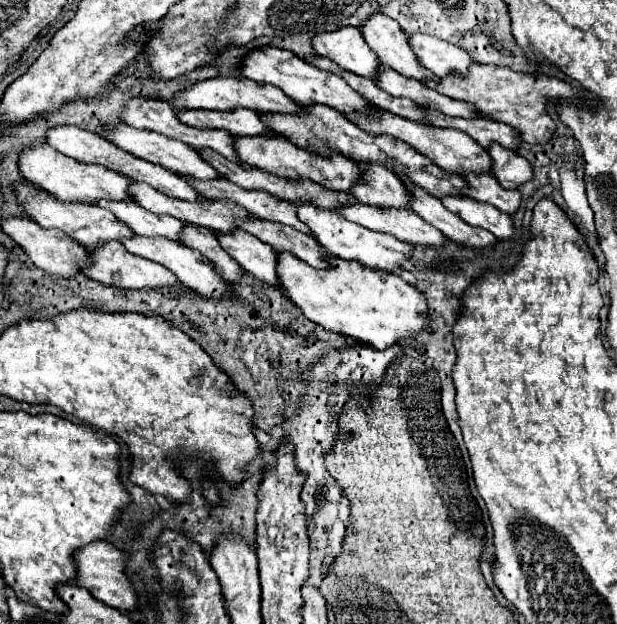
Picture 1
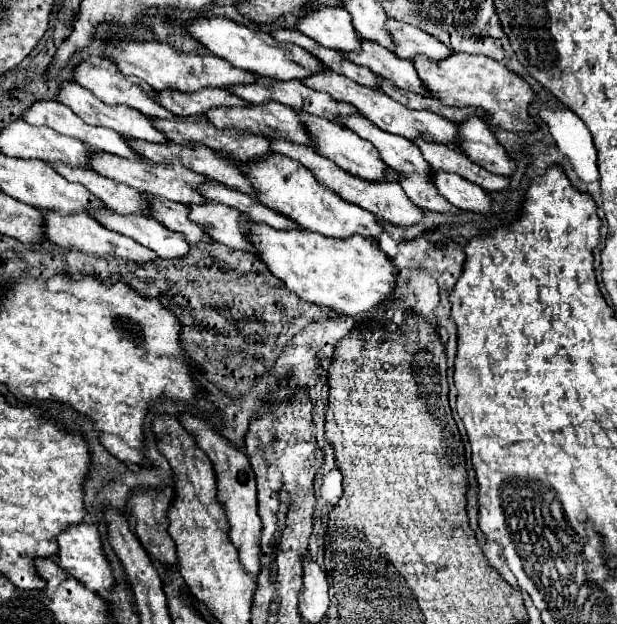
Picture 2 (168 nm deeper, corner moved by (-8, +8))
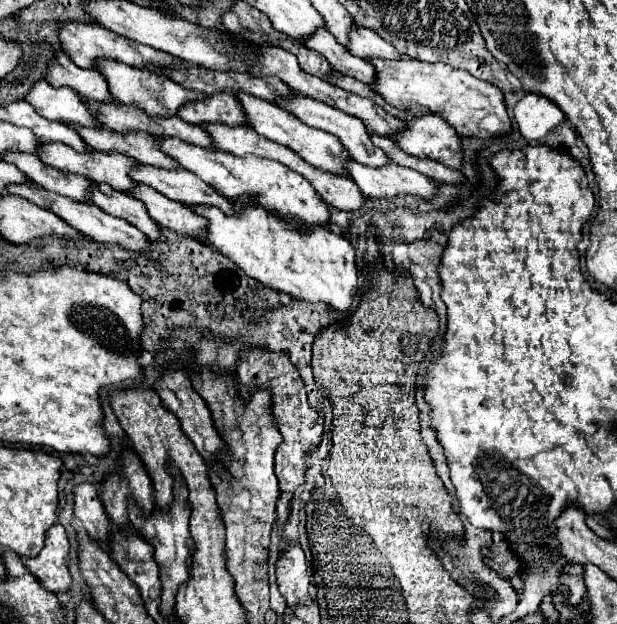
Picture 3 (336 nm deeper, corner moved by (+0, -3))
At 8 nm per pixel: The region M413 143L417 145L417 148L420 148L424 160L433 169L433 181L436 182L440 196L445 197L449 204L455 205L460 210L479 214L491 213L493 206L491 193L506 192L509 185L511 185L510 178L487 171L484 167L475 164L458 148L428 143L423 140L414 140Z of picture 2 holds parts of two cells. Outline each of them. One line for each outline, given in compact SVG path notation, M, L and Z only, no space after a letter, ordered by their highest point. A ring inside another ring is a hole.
M414 140L413 143L420 148L424 160L433 170L443 170L448 173L456 173L461 178L487 189L488 192L506 192L511 185L510 178L502 177L487 171L484 167L475 164L467 155L458 148L450 148L448 145L428 143L423 140Z
M433 170L433 181L436 182L440 196L460 210L479 214L492 212L493 198L487 189L480 188L456 173L443 170Z

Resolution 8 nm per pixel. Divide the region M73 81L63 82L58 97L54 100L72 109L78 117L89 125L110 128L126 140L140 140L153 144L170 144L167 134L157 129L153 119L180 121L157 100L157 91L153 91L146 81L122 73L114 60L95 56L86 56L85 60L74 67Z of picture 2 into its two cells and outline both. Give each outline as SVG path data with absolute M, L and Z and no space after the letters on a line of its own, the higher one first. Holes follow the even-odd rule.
M86 56L85 60L74 67L72 72L73 81L79 83L80 86L85 87L85 89L88 89L88 92L93 93L94 96L98 97L104 104L115 106L125 105L153 119L176 122L182 120L182 118L177 117L168 111L168 109L165 109L165 107L161 107L160 102L157 100L157 91L153 91L153 89L146 84L146 81L135 77L135 75L125 75L118 69L114 60L97 56Z
M74 81L63 82L58 97L54 100L63 103L63 105L67 105L69 109L72 109L78 117L84 122L89 123L89 125L110 128L120 133L126 140L140 140L152 142L153 144L171 143L171 139L169 139L167 134L155 127L153 118L145 116L144 113L140 113L140 111L136 111L136 109L129 108L125 105L115 106L104 104L103 101L100 101L93 93L88 92L88 89L85 89L85 87L80 86L79 83Z

